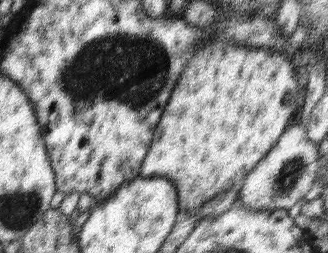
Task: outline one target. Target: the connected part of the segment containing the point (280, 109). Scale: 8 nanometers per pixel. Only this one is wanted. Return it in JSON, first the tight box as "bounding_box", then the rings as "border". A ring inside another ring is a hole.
{"bounding_box":[139,42,299,212],"border":[[[212,42],[196,50],[162,110],[139,175],[169,179],[177,189],[179,209],[187,212],[196,211],[215,195],[238,185],[278,142],[290,125],[290,117],[299,112],[296,66],[295,56],[232,42]]]}

